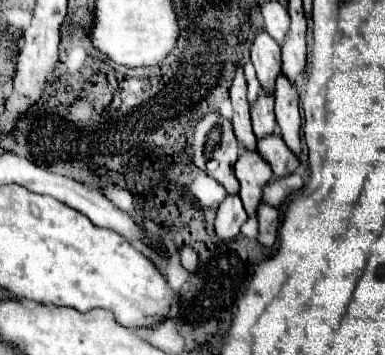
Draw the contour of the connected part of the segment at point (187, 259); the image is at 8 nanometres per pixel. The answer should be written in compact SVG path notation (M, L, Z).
M183 247L183 249L181 249L181 265L183 265L187 271L195 271L195 269L197 269L197 253L191 251L189 247Z

